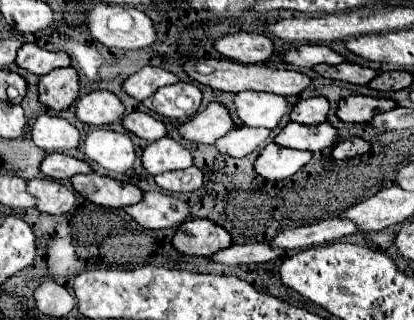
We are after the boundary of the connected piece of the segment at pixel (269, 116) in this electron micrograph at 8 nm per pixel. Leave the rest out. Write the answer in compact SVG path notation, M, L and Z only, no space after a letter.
M237 92L233 102L239 120L249 128L261 126L273 130L281 116L289 112L285 98L269 92Z

